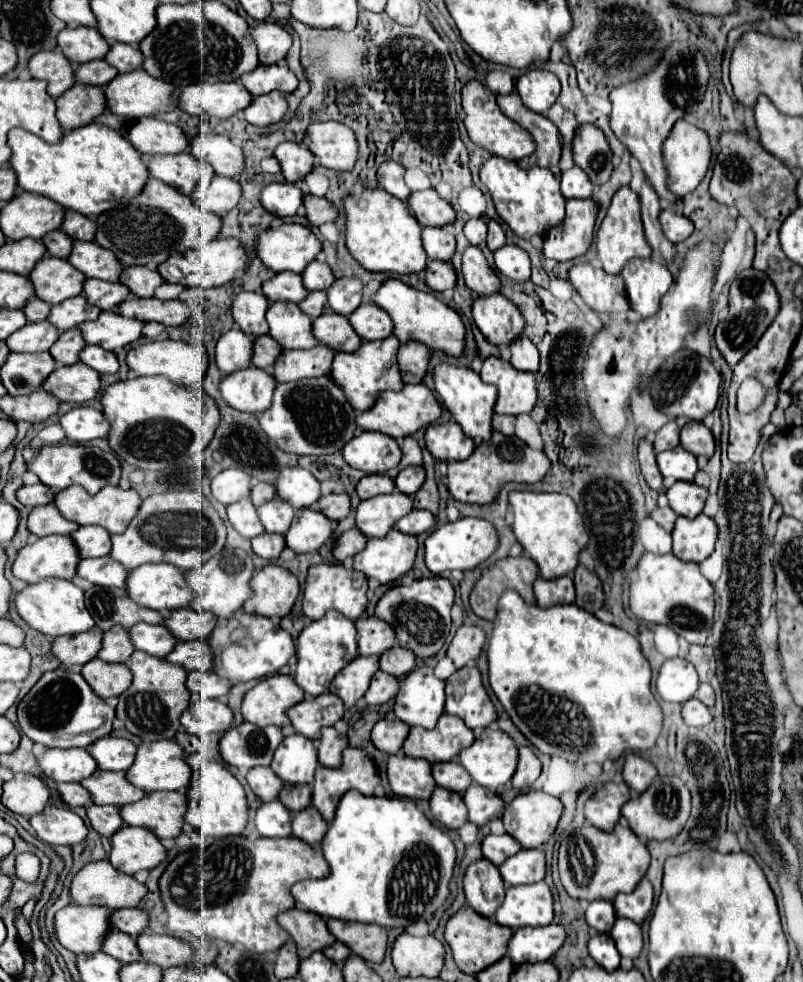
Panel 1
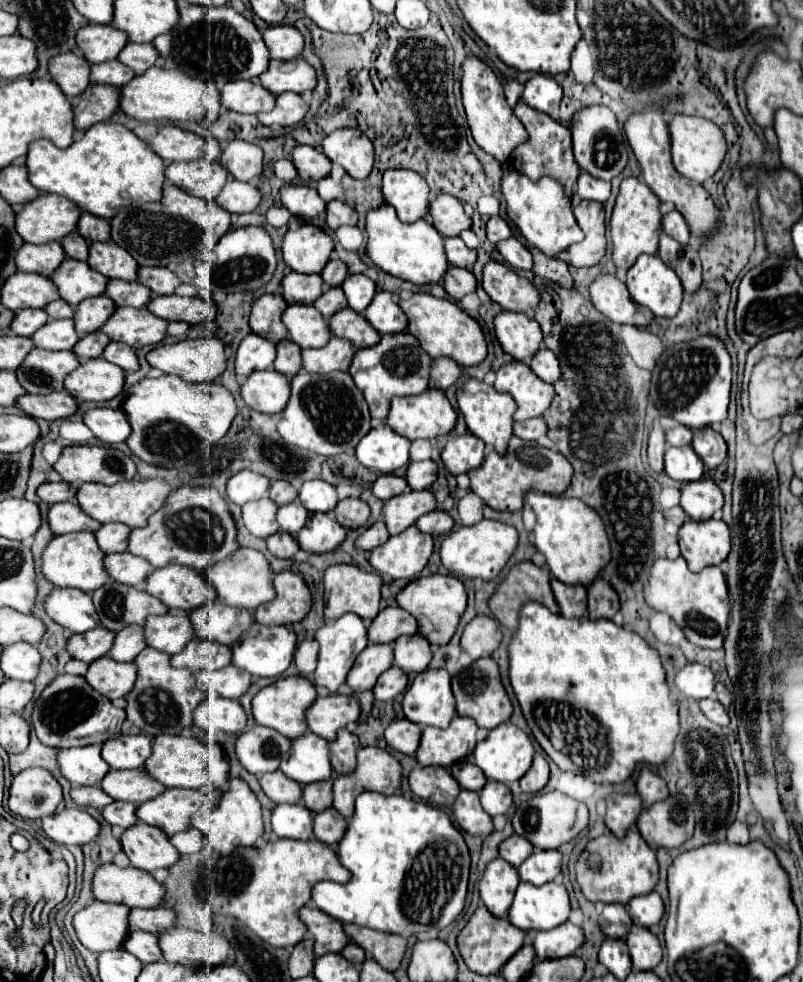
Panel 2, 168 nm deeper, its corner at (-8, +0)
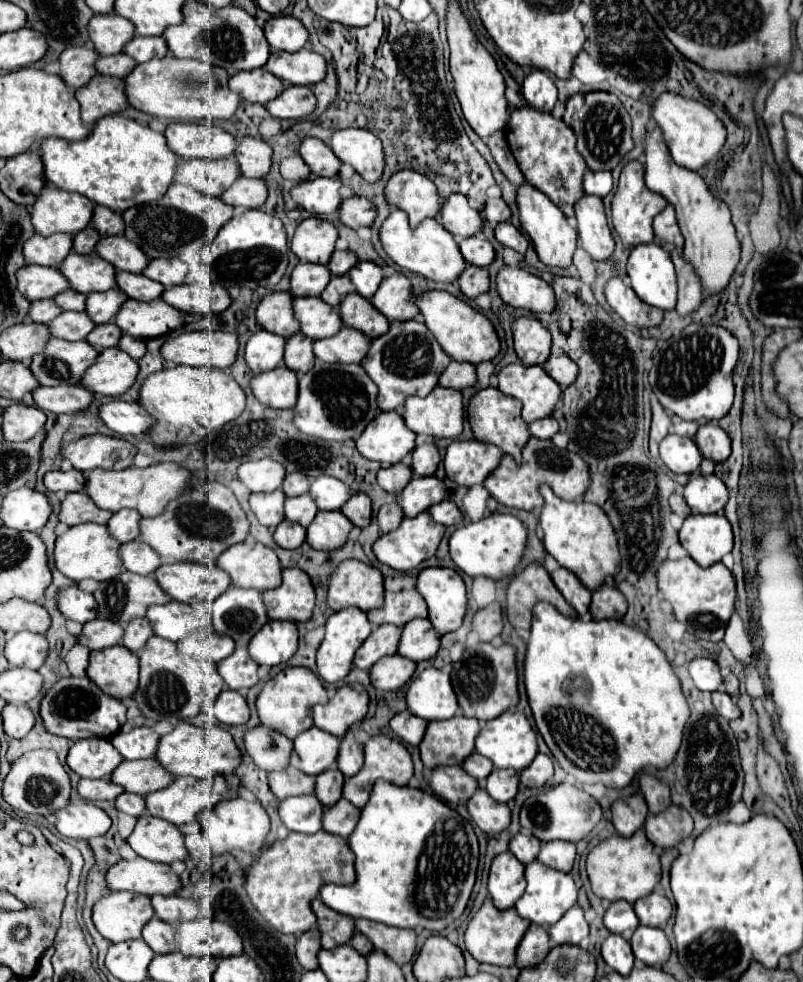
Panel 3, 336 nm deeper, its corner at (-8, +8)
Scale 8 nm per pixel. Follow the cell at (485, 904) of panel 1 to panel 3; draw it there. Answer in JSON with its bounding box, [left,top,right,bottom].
[488,851,524,909]

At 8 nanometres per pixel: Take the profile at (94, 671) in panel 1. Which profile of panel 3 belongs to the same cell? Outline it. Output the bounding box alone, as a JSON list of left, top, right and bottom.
[86,645,138,699]

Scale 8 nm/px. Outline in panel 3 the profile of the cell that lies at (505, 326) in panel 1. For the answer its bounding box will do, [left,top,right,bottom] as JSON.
[512,317,550,365]

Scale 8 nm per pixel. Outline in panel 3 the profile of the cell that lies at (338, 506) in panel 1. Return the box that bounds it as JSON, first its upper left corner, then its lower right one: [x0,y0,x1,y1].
[340,493,372,527]

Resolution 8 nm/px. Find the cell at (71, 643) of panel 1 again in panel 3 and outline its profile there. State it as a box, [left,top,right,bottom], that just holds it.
[78,619,124,651]

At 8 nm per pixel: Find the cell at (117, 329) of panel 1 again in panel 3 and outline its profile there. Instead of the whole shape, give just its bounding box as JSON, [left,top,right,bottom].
[114,297,182,339]

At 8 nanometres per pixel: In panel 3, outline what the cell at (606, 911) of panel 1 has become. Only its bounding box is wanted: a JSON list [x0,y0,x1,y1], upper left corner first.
[604,901,638,939]

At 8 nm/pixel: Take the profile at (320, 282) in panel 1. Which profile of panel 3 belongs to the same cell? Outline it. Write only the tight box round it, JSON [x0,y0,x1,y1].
[326,251,358,275]

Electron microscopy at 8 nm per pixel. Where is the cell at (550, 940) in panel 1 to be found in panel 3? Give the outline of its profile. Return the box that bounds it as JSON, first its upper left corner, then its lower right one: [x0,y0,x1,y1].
[548,905,588,945]

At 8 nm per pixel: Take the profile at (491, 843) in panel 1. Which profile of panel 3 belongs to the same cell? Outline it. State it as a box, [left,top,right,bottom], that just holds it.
[510,833,540,865]

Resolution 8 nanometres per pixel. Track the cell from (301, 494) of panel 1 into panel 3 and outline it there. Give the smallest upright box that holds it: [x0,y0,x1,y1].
[308,475,350,511]

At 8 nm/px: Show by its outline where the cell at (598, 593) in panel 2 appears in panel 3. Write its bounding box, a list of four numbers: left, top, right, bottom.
[590,583,626,621]

